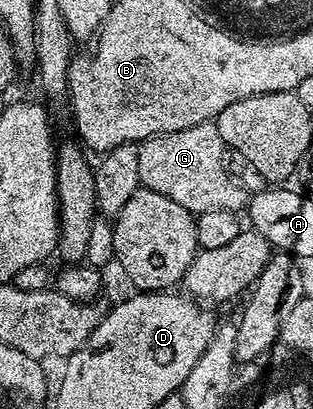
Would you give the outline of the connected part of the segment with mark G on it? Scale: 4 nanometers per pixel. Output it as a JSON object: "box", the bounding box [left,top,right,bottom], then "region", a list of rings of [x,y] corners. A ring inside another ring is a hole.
{"box":[138,122,248,216],"region":[[[214,122],[196,124],[192,128],[184,128],[184,132],[158,134],[138,146],[142,186],[152,192],[160,192],[160,196],[168,196],[168,200],[176,200],[180,208],[188,208],[195,216],[217,210],[241,211],[241,206],[243,209],[247,205],[248,194],[234,183],[233,176],[226,171],[226,154],[228,155],[227,147]]]}

